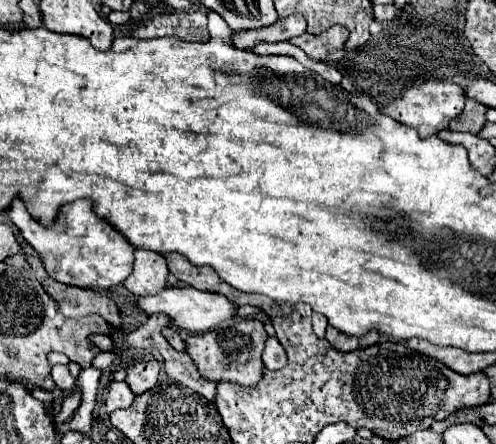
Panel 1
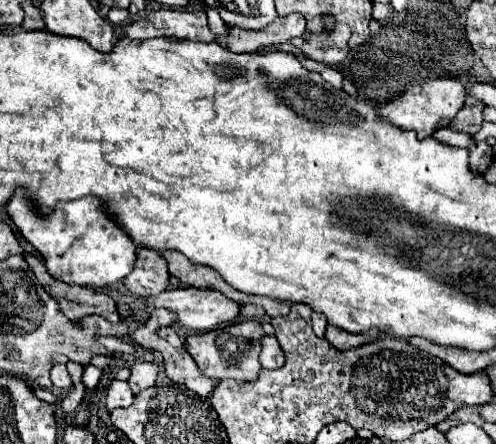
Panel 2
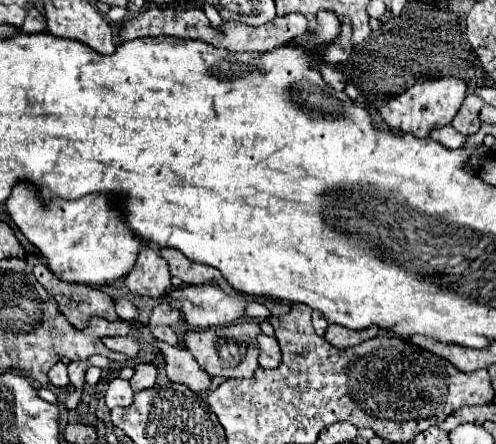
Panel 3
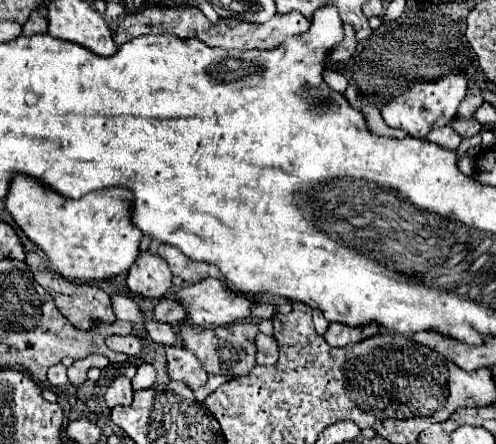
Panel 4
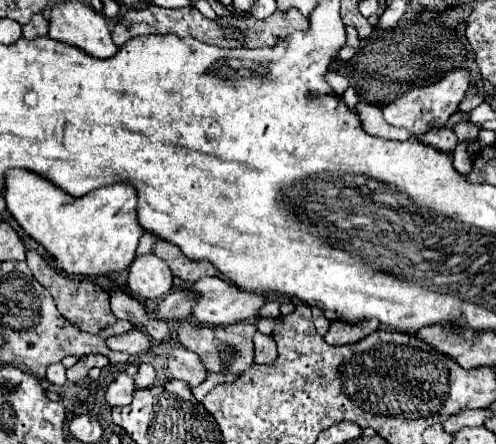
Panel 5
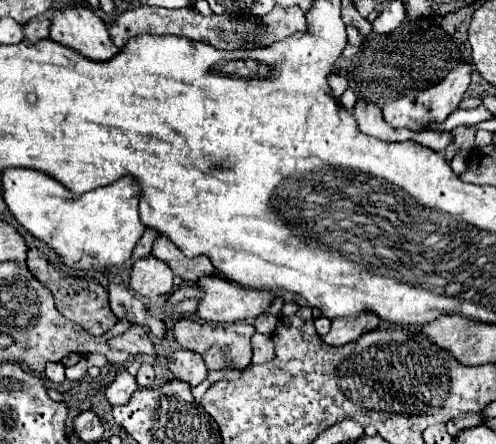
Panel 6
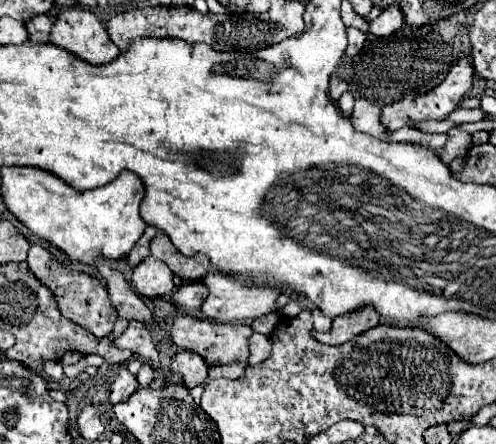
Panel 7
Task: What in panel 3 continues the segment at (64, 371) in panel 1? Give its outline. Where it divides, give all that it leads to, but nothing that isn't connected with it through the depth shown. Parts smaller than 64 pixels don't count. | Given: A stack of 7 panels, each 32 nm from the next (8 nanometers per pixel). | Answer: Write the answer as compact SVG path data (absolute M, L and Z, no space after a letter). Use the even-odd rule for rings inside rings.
M62 362L54 364L54 366L50 368L50 372L48 372L48 380L50 380L50 384L56 386L56 388L68 386L70 380L68 380L68 374L66 374L66 364L62 364Z

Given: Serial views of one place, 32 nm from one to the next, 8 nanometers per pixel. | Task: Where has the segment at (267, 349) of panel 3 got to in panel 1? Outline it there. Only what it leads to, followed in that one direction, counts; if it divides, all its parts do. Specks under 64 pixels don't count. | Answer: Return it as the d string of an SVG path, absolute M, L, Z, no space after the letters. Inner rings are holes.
M268 338L266 340L264 352L262 352L262 362L264 362L264 368L268 368L268 370L280 370L280 368L286 366L288 358L286 358L286 352L280 346L278 338Z

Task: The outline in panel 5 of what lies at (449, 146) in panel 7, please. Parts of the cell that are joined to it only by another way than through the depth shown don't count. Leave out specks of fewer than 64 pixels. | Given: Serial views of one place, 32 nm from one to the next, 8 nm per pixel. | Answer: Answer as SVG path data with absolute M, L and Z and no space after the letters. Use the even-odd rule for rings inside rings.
M462 122L462 124L458 124L458 126L454 128L454 134L456 134L458 142L474 142L476 136L478 136L478 130L480 130L478 126Z

